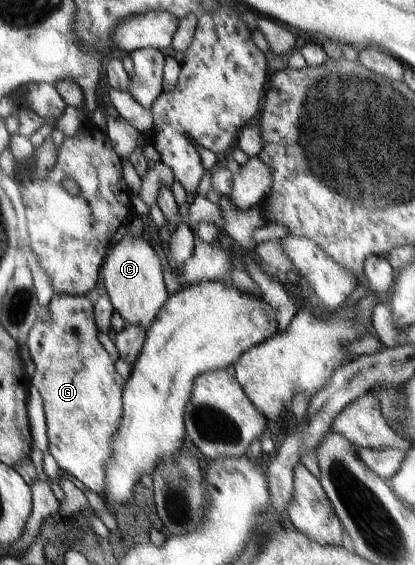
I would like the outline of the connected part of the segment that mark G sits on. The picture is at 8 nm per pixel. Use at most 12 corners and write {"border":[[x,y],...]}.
{"border":[[57,293],[26,345],[46,448],[100,495],[124,378],[94,296]]}

